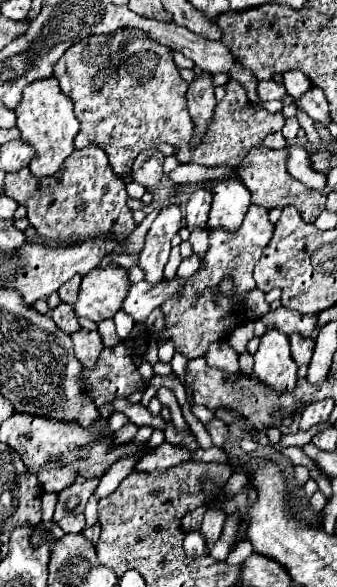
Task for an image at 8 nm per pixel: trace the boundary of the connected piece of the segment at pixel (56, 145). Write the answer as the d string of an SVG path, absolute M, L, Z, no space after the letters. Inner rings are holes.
M54 77L40 79L28 85L22 93L20 103L16 105L16 127L22 133L22 139L34 147L36 159L30 161L30 173L34 177L50 177L60 171L62 163L74 151L74 137L78 133L78 121L72 111L70 97L64 97L60 85Z

